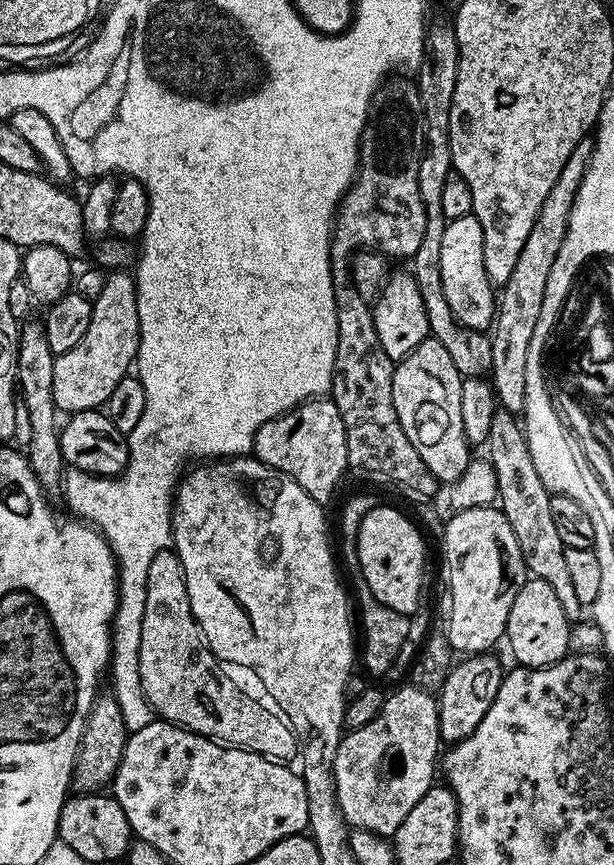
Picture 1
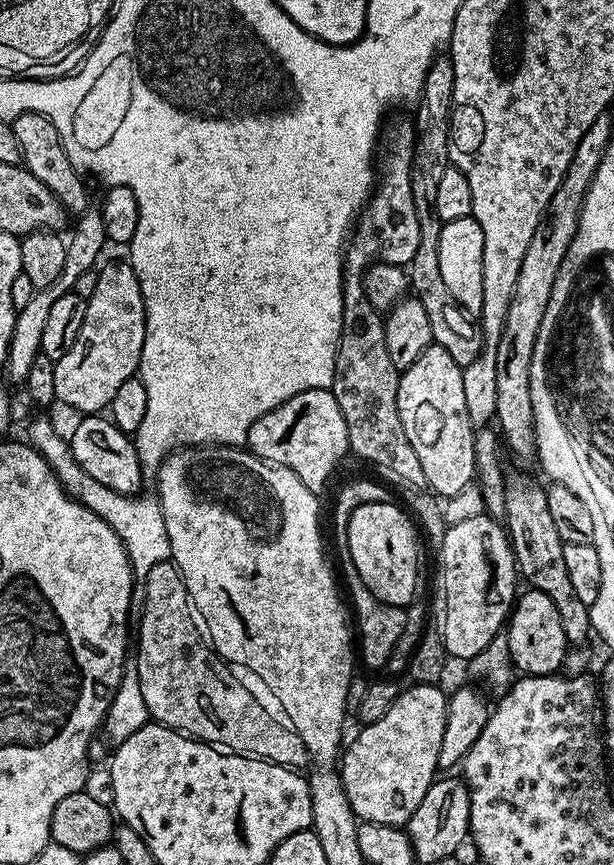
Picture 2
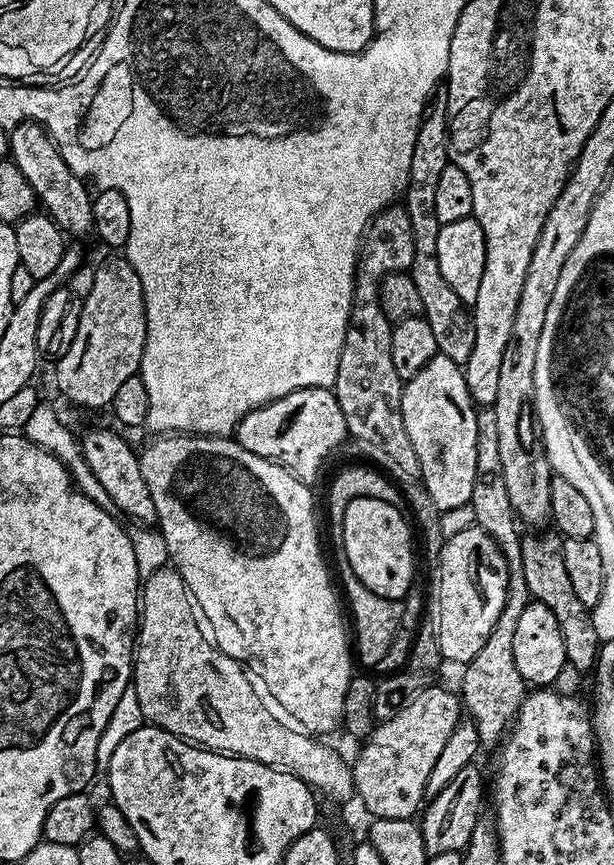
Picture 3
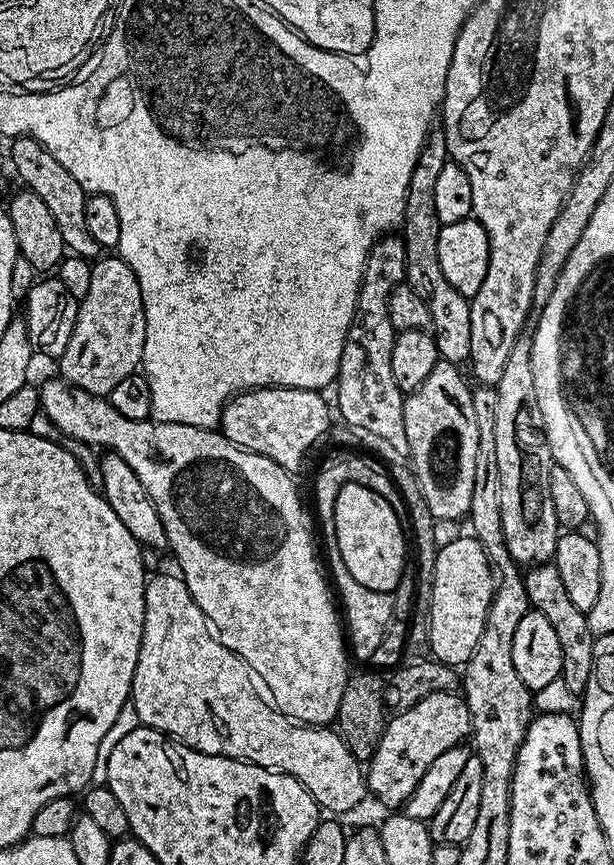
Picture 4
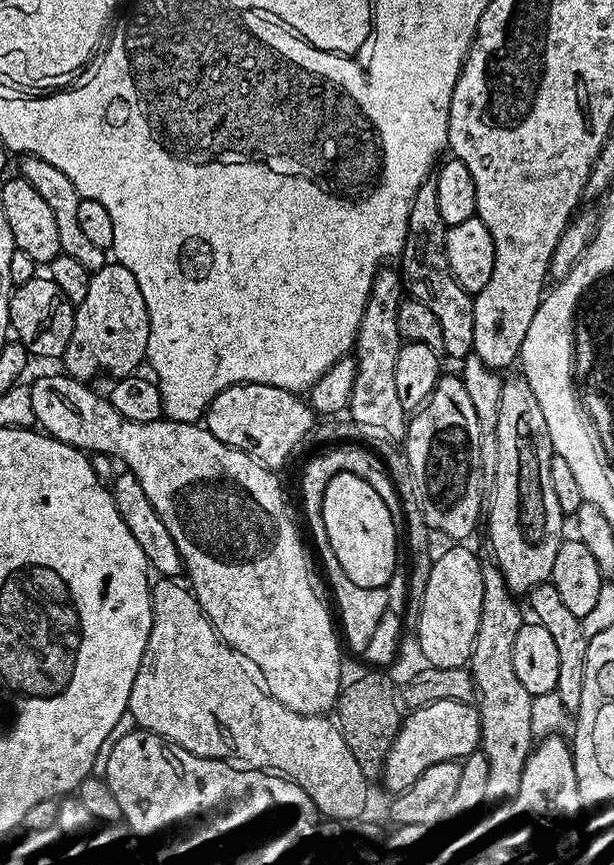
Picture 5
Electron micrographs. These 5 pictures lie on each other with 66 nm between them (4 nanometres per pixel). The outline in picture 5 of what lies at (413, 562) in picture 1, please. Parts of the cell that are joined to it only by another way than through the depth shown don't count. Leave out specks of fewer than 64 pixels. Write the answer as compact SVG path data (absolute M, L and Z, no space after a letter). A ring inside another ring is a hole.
M340 472L334 478L330 478L330 482L326 486L326 490L322 494L322 518L326 524L328 538L330 538L330 547L334 550L335 557L338 558L342 570L346 570L346 578L350 578L350 582L354 582L354 586L362 586L363 588L387 588L390 581L397 575L396 572L396 528L398 532L398 520L391 516L390 510L387 509L386 502L383 501L381 494L374 490L374 486L366 482L356 472Z

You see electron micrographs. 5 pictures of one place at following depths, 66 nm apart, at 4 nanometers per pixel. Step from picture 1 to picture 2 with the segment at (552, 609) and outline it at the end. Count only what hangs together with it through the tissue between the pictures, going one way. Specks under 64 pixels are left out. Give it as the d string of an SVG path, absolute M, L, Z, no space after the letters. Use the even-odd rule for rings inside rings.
M528 588L517 595L506 621L506 631L510 642L512 663L517 673L525 676L551 676L561 671L564 652L570 645L562 630L562 618L558 618L558 609L554 606L554 602L550 602L550 597L542 594L542 590Z

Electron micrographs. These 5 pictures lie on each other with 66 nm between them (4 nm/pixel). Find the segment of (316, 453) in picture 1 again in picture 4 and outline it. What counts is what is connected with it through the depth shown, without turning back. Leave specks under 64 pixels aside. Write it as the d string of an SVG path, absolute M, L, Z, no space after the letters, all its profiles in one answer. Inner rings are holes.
M254 388L247 392L240 393L239 396L233 396L229 399L228 403L224 406L224 412L220 416L220 422L218 425L219 431L224 433L226 439L230 442L237 444L239 448L244 448L248 452L253 452L254 454L262 454L266 458L270 458L274 462L278 462L278 466L287 468L289 470L295 470L295 468L300 468L304 464L304 459L308 456L308 451L319 442L320 439L327 437L329 435L330 422L328 422L328 408L330 412L330 404L323 400L321 393L319 391L310 388Z

